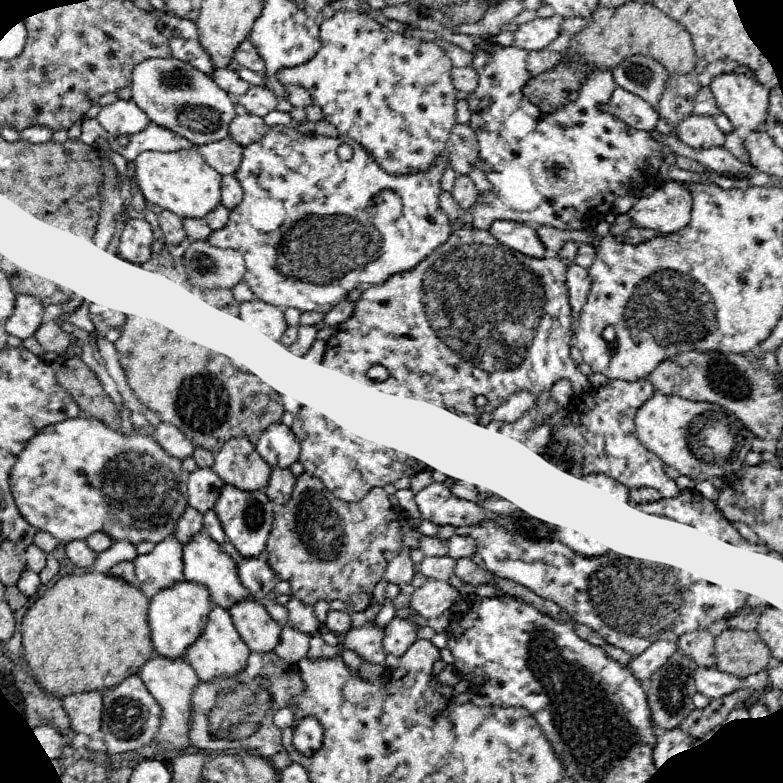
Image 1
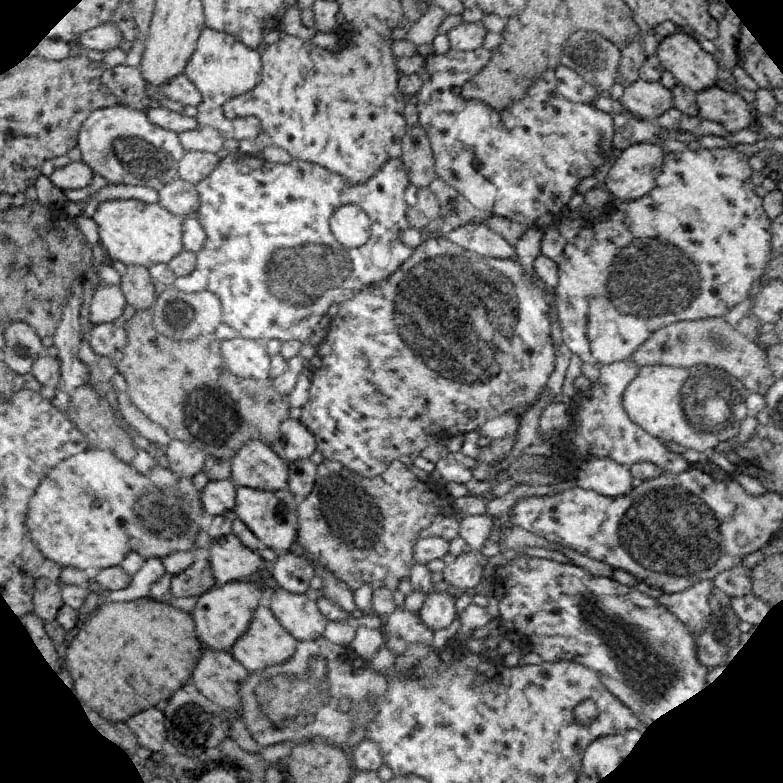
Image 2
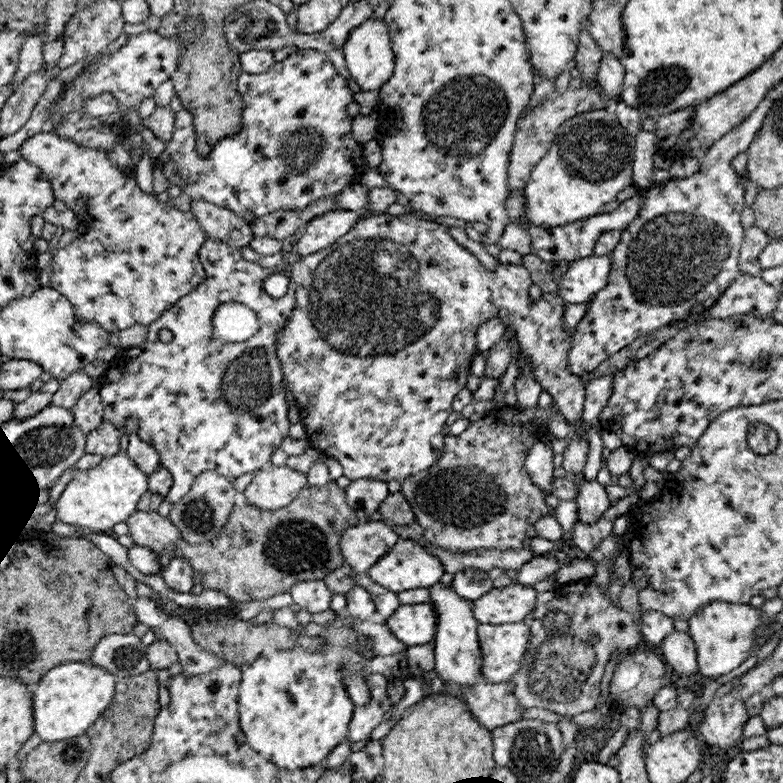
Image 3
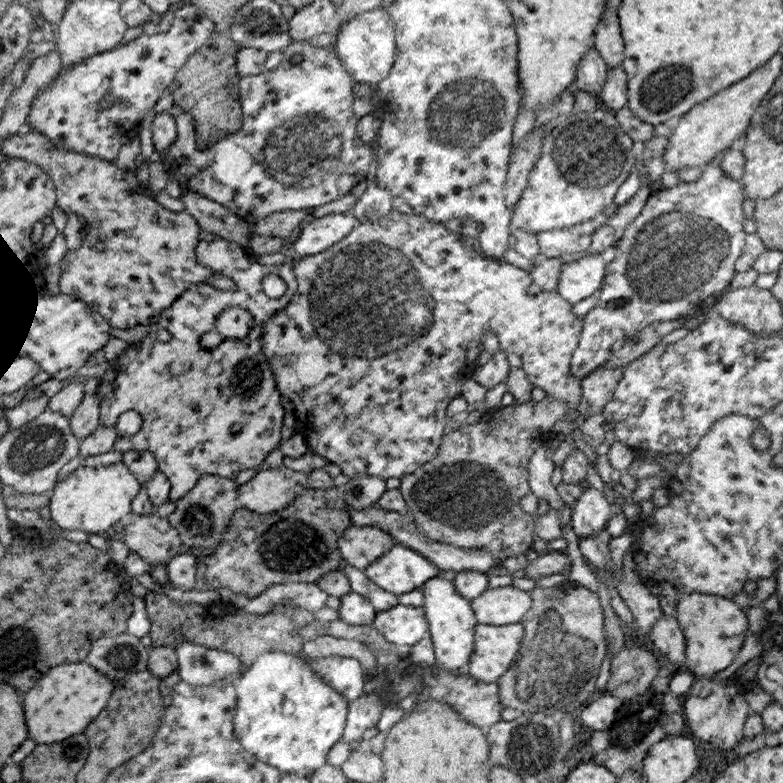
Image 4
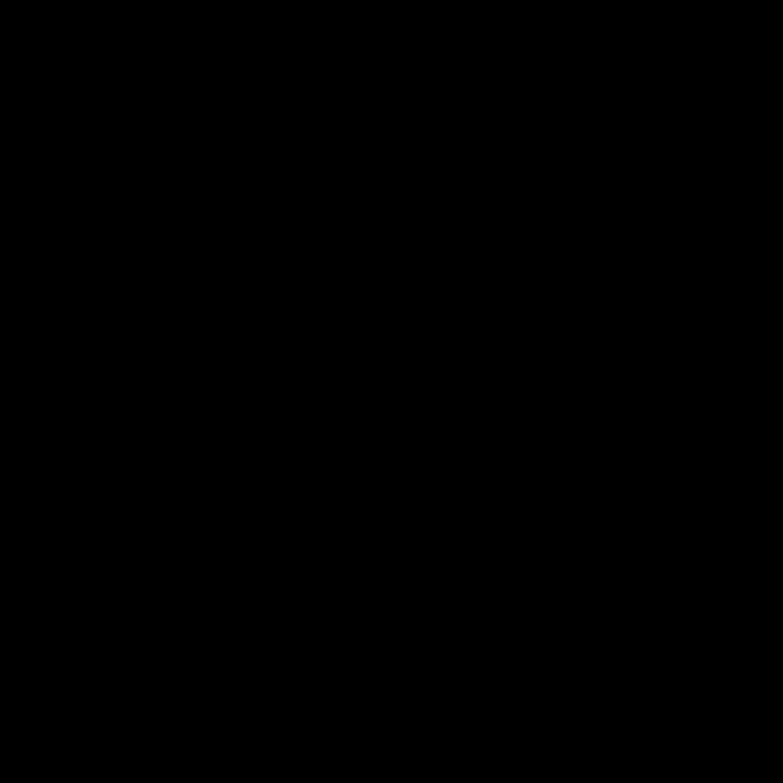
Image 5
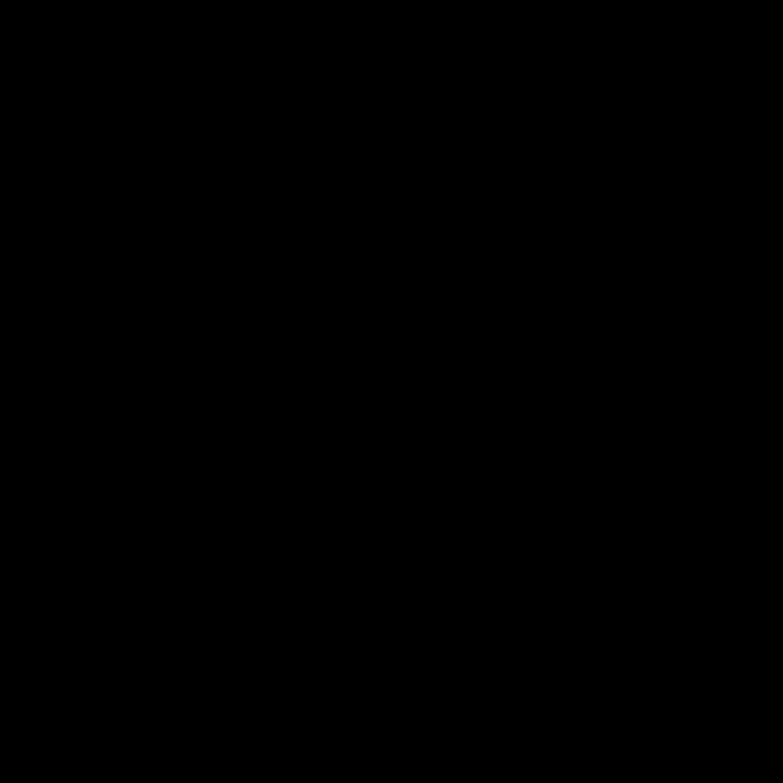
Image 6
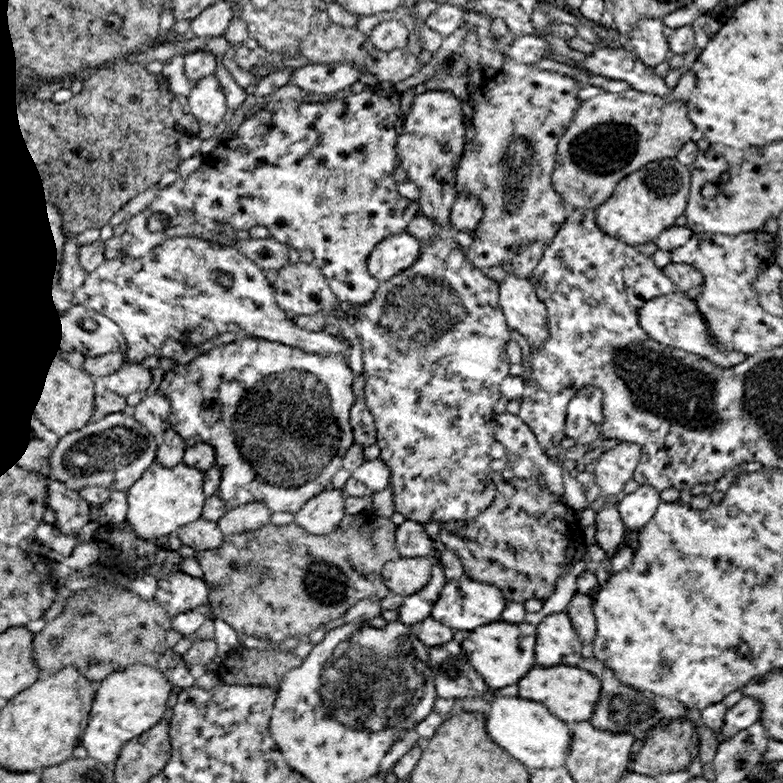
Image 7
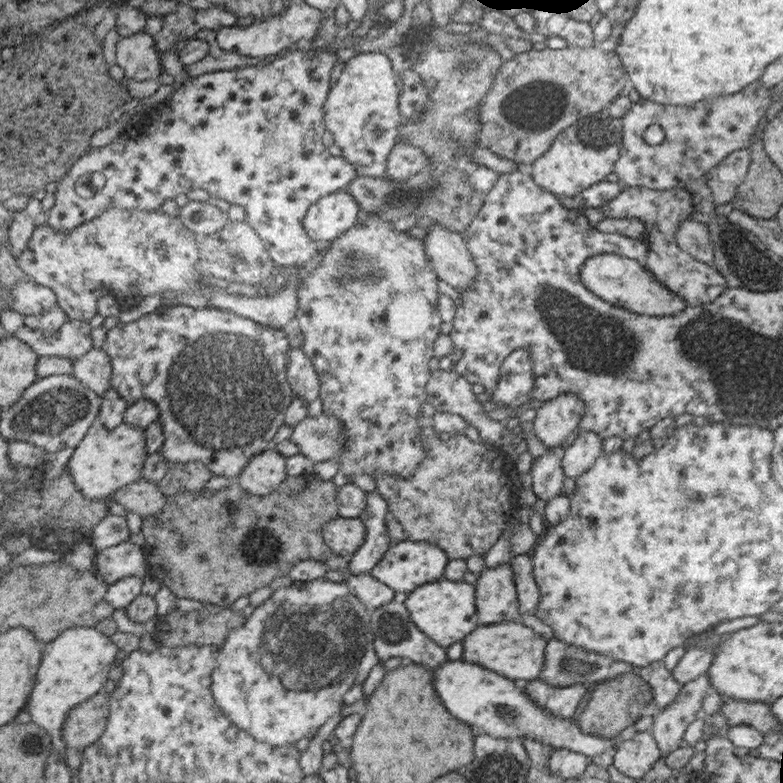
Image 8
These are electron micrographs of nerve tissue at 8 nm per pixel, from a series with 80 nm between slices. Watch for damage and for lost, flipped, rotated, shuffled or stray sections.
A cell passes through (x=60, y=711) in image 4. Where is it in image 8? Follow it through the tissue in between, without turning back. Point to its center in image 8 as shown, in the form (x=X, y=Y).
(x=76, y=667)

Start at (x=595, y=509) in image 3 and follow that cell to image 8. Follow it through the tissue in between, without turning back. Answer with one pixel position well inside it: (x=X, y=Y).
(x=587, y=448)

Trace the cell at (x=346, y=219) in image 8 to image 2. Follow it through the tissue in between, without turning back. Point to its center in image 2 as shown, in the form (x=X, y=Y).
(x=476, y=238)

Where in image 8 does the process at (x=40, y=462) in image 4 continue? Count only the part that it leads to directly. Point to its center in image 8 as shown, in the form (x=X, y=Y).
(x=56, y=413)

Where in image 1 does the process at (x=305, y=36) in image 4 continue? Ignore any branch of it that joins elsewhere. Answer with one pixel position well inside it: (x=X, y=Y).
(x=702, y=133)

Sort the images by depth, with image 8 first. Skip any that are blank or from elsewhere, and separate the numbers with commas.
8, 7, 1, 2, 3, 4

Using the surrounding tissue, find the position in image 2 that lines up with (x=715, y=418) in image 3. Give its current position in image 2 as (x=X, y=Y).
(x=571, y=662)

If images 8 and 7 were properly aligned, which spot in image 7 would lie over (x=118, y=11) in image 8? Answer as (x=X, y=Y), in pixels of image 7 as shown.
(x=189, y=47)

